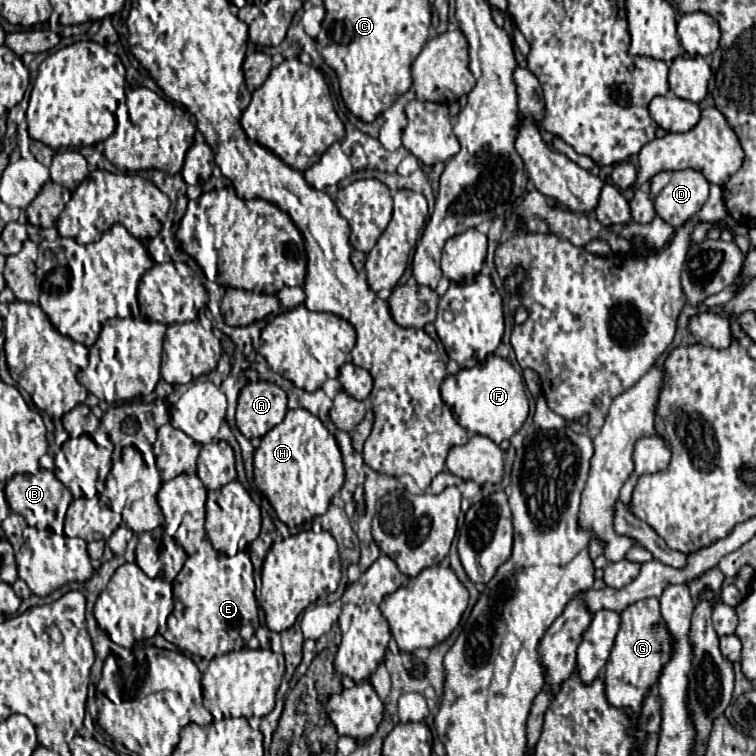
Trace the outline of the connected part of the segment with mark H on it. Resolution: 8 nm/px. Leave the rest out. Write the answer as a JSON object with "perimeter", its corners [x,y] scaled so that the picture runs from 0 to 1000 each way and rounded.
{"perimeter":[[[401,540],[382,542],[377,556],[345,579],[345,587],[337,595],[337,614],[335,616],[337,616],[340,646],[353,656],[353,661],[358,664],[369,688],[374,693],[380,693],[385,701],[414,688],[417,683],[430,680],[435,667],[438,667],[440,653],[448,651],[448,646],[454,643],[454,635],[456,635],[451,598],[448,598],[448,590],[446,590],[440,574],[435,574],[435,569],[425,561],[425,556],[419,550],[414,550],[411,545],[406,545]]]}

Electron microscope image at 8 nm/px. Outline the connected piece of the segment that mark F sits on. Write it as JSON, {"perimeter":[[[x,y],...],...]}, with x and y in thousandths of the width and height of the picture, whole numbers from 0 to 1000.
{"perimeter":[[[647,468],[639,481],[612,487],[604,495],[594,495],[583,508],[583,526],[597,537],[604,558],[623,574],[642,574],[652,585],[663,587],[676,579],[694,558],[700,548],[700,529],[694,524],[694,503],[676,484],[673,476]]]}

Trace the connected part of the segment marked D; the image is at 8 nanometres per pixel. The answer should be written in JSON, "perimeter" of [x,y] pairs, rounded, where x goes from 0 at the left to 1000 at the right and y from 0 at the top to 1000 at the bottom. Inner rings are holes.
{"perimeter":[[[917,222],[872,228],[858,238],[858,243],[866,280],[890,302],[909,294],[938,259],[938,241]]]}

